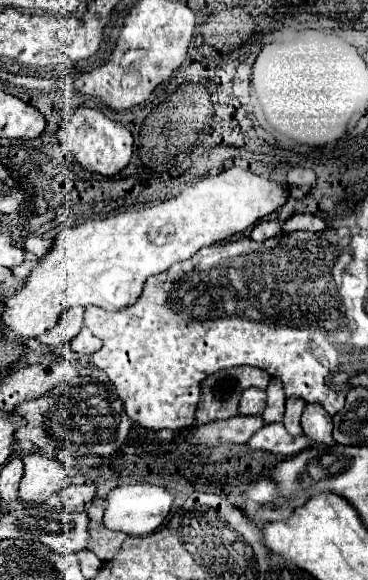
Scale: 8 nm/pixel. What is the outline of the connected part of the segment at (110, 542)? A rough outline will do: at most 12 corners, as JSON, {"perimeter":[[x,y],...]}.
{"perimeter":[[102,505],[90,509],[90,545],[102,561],[120,551],[128,535],[108,531]]}

